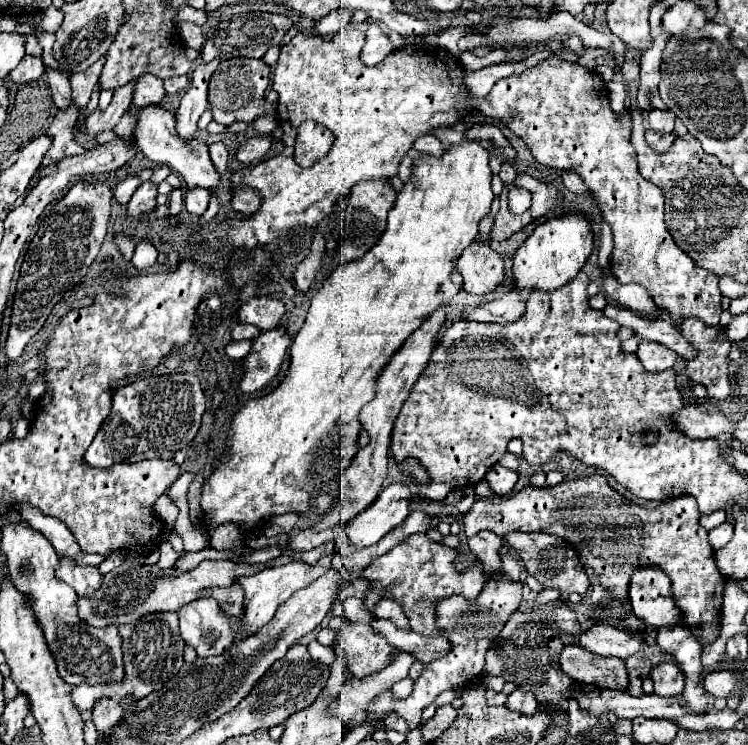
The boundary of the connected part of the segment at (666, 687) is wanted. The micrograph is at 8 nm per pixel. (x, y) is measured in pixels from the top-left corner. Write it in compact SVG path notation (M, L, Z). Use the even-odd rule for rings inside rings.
M660 663L650 671L654 681L654 693L660 697L676 697L684 689L684 673L676 663Z

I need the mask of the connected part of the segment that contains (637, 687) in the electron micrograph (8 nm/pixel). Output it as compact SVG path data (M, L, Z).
M637 670L631 671L629 673L629 681L630 681L629 693L631 695L639 697L646 694L642 691L643 679L640 676L640 672L638 672Z

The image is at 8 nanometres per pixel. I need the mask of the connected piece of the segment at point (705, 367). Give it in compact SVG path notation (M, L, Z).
M686 319L682 323L682 335L686 339L690 339L690 343L698 349L698 357L694 361L688 361L686 365L686 375L694 381L700 383L708 389L708 397L712 399L726 399L730 395L730 381L728 381L728 349L730 349L730 341L726 337L726 331L720 325L706 325L700 319Z

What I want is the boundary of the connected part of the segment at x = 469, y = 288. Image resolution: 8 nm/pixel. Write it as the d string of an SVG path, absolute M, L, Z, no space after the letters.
M472 243L466 247L456 269L464 279L464 291L472 295L490 293L506 279L504 261L490 245Z

